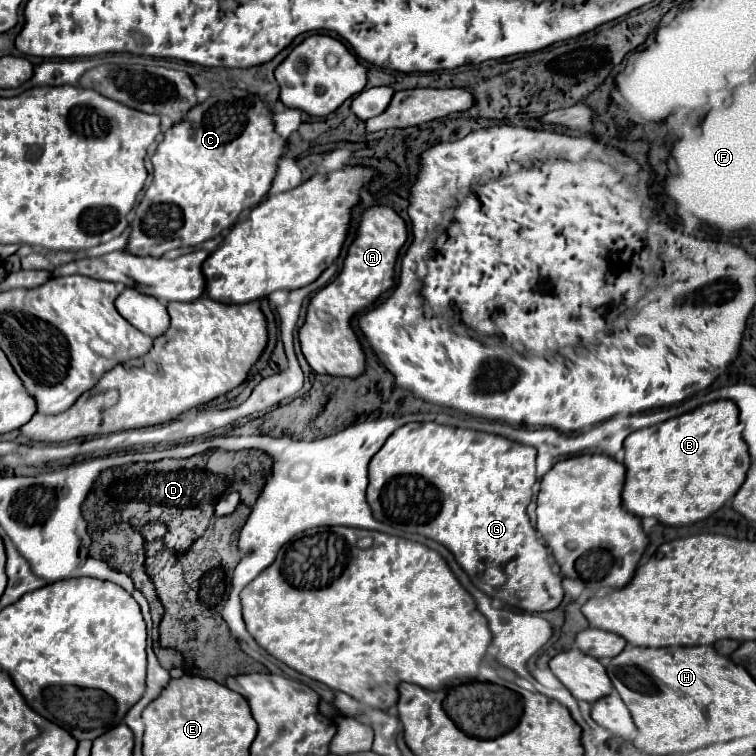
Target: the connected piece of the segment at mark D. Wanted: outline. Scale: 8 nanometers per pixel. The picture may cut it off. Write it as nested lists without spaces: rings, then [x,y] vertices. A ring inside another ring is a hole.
[[[209,450],[203,454],[195,454],[191,458],[181,460],[159,460],[159,462],[137,462],[113,470],[105,470],[95,482],[93,492],[83,502],[83,518],[87,520],[87,532],[93,540],[89,556],[105,560],[113,570],[125,572],[133,578],[137,590],[141,590],[149,602],[153,621],[153,650],[163,668],[171,670],[175,666],[183,666],[183,656],[177,650],[161,648],[159,643],[159,624],[163,618],[163,606],[155,594],[153,582],[145,574],[145,538],[141,534],[143,526],[149,522],[161,522],[167,526],[167,534],[163,542],[167,550],[173,554],[183,554],[191,548],[195,540],[199,540],[211,518],[215,516],[215,504],[221,496],[231,490],[241,490],[243,484],[243,504],[253,506],[267,476],[273,468],[273,458],[261,450],[241,450],[241,452],[225,452],[225,450]]]

